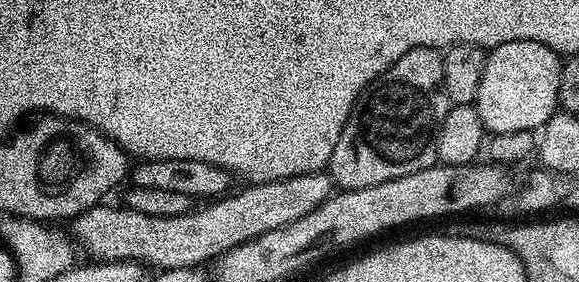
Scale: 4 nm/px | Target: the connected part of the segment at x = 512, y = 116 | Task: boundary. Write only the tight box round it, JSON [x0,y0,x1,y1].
[473,40,563,133]

